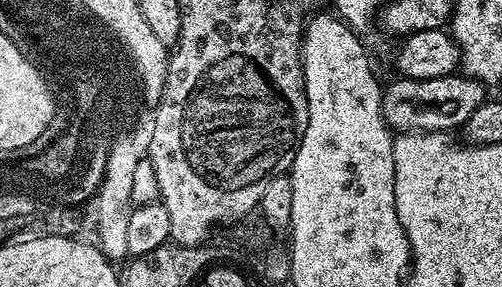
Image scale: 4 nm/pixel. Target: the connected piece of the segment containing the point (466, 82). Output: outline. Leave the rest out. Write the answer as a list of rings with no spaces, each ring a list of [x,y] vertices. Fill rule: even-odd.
[[[458,72],[441,79],[409,79],[399,77],[383,89],[383,118],[388,129],[401,133],[447,133],[458,130],[481,107],[485,100],[485,86],[474,77]]]

